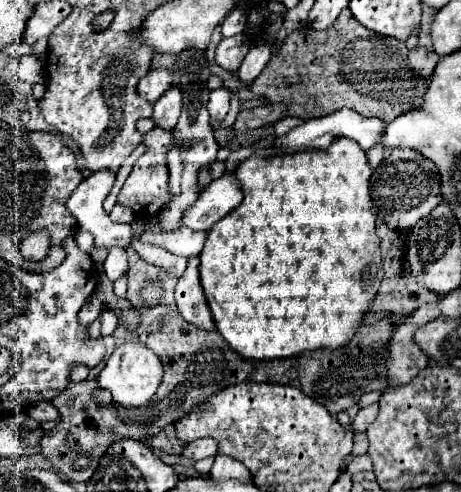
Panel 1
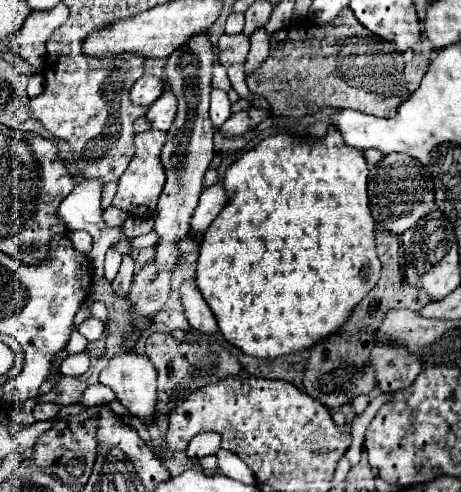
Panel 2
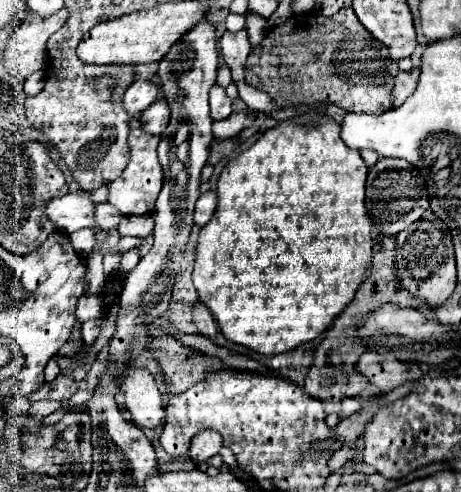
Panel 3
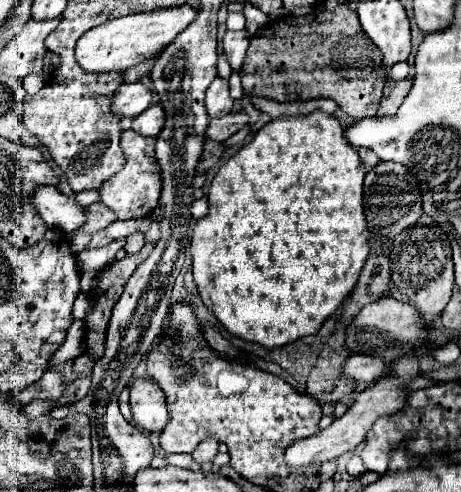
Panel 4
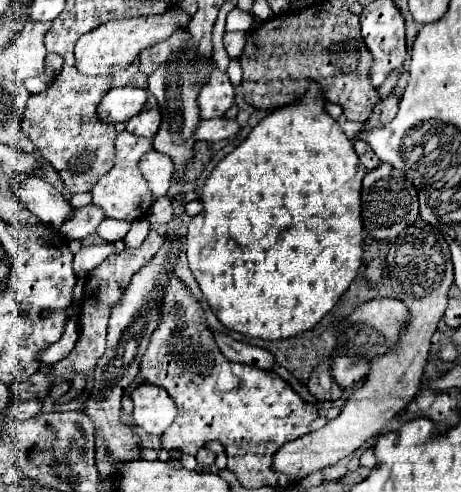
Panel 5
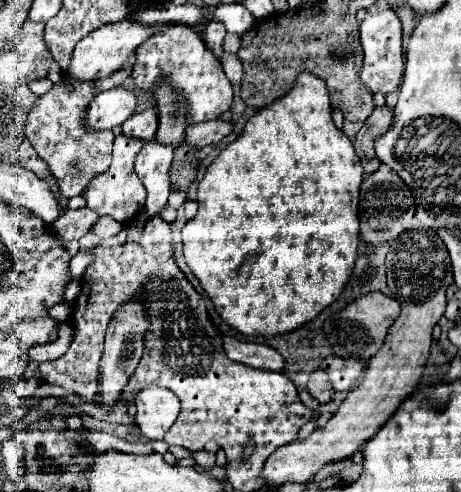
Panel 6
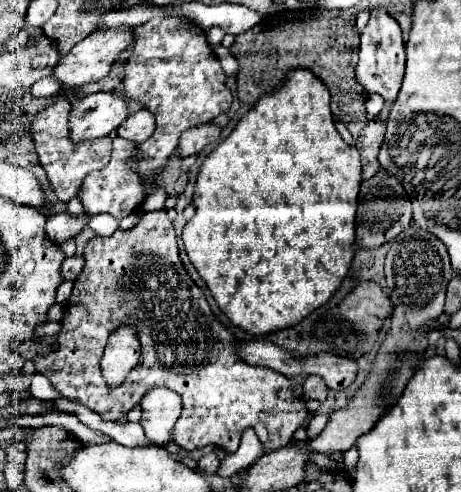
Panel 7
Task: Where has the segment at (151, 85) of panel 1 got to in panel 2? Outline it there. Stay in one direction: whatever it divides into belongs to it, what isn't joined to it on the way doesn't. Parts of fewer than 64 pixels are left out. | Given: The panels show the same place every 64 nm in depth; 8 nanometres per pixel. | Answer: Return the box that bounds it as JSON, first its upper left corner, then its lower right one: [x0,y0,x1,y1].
[130,74,164,106]

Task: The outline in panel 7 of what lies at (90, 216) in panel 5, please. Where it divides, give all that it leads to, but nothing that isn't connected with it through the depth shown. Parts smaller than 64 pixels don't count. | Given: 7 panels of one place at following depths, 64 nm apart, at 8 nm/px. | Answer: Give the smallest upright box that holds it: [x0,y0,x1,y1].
[46,212,90,244]

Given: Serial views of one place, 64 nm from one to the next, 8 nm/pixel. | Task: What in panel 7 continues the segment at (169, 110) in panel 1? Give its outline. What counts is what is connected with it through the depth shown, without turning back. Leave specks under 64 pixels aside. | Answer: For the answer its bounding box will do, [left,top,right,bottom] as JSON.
[118,108,156,144]

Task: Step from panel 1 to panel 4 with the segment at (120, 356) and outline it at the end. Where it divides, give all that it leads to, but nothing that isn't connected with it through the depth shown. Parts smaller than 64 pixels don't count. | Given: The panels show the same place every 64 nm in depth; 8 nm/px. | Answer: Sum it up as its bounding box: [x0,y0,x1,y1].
[128,378,168,432]

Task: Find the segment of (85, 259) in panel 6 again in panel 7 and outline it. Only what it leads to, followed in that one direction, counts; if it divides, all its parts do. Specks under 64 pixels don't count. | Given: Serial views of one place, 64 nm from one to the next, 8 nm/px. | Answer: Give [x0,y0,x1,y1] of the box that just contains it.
[62,256,84,280]

